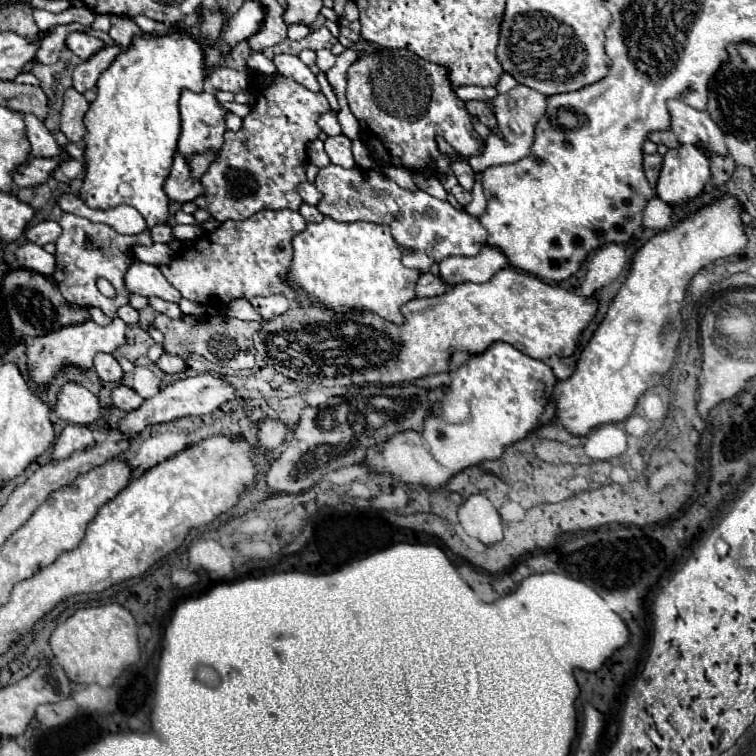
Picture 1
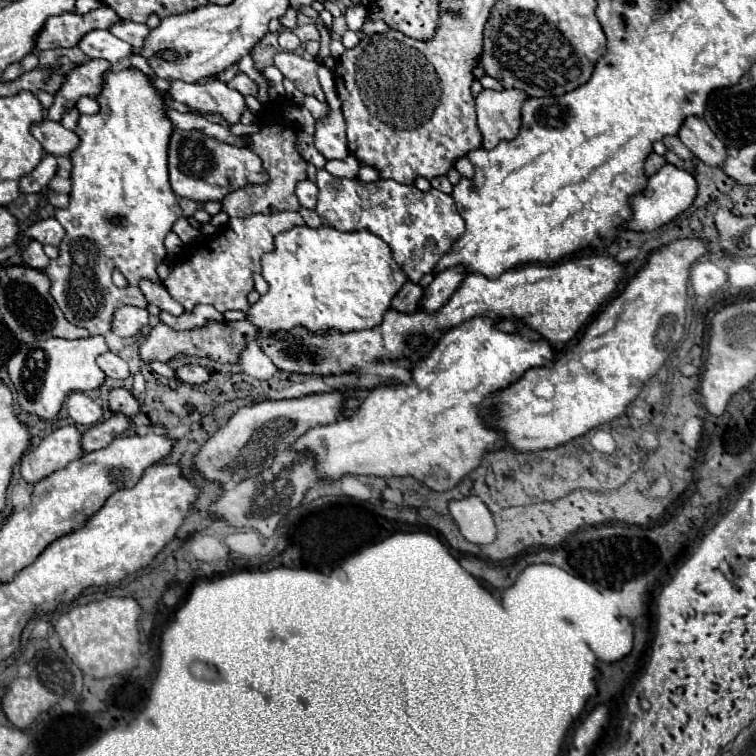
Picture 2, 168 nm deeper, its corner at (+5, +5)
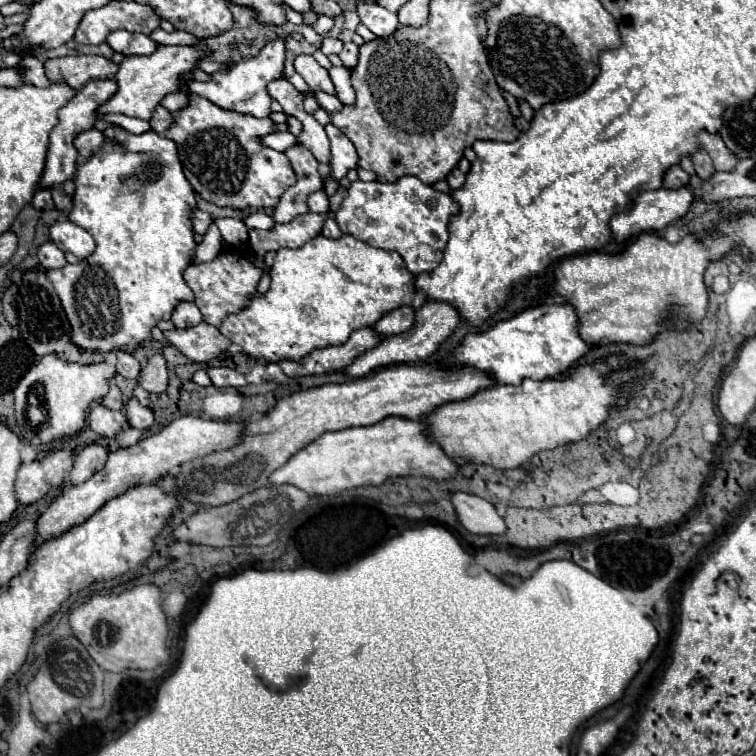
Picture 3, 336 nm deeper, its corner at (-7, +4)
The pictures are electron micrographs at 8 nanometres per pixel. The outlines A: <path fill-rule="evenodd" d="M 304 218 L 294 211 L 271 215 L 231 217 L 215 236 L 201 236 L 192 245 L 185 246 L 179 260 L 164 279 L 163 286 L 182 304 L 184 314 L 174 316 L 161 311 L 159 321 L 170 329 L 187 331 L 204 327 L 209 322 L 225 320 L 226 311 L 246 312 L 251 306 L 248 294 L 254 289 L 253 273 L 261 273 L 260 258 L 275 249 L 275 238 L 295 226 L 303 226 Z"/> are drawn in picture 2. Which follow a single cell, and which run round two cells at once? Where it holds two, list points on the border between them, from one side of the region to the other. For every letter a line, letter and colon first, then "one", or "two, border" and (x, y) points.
A: two, border (184, 312), (189, 312), (197, 305), (206, 303), (214, 306), (222, 314)

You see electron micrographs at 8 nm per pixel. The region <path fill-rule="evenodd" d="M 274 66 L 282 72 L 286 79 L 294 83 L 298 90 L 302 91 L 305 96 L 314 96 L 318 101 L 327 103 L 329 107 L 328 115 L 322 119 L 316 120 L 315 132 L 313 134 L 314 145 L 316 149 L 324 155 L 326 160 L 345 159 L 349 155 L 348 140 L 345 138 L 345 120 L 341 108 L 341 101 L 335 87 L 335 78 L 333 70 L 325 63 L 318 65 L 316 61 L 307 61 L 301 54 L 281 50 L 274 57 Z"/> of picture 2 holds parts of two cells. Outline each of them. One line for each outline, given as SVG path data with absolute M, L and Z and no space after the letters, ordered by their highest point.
M281 50L274 57L273 64L305 96L314 96L318 101L326 102L322 86L318 82L319 65L316 61L307 61L301 54Z
M322 63L319 65L317 76L329 112L322 119L316 120L313 134L314 145L326 160L345 159L349 155L348 140L345 138L345 120L335 87L333 70Z

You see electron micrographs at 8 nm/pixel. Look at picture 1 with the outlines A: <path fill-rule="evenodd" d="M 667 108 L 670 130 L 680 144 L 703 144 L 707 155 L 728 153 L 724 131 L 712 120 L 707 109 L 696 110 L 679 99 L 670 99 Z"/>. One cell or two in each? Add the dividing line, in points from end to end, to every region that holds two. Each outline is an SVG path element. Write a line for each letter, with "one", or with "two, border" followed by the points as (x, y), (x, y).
A: one

